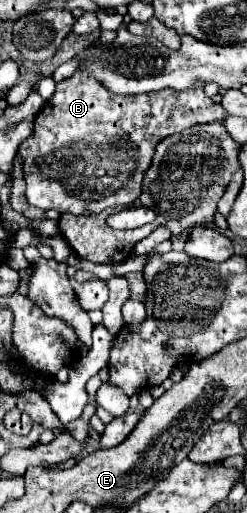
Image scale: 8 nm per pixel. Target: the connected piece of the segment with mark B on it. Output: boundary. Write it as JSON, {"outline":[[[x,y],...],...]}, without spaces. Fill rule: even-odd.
{"outline":[[[73,75],[57,83],[53,97],[35,117],[37,127],[33,135],[27,137],[17,149],[17,157],[23,159],[23,179],[27,187],[25,197],[29,205],[41,207],[43,211],[59,209],[59,213],[73,213],[73,215],[99,213],[103,209],[117,205],[127,207],[139,199],[141,195],[139,175],[141,171],[143,173],[147,171],[155,145],[161,139],[199,123],[225,121],[225,117],[227,111],[223,109],[223,105],[213,103],[203,93],[203,87],[197,87],[195,91],[161,89],[143,95],[111,95],[97,83],[97,79],[89,75]]]}

